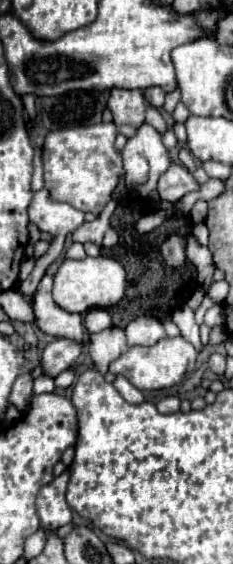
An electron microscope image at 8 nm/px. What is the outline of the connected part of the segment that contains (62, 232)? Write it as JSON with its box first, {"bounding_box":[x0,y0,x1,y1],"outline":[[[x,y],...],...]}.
{"bounding_box":[17,190,83,302],"outline":[[[39,190],[33,196],[33,202],[29,206],[29,220],[33,224],[37,224],[37,228],[41,232],[49,232],[53,234],[53,242],[51,248],[47,250],[47,254],[43,254],[37,264],[35,270],[29,274],[27,280],[21,280],[17,284],[17,292],[23,294],[27,298],[27,302],[33,302],[33,294],[35,288],[39,284],[39,280],[45,276],[45,270],[51,262],[55,262],[61,252],[63,252],[63,242],[65,236],[73,230],[77,230],[83,224],[83,212],[71,208],[65,202],[55,202],[47,190]]]}

